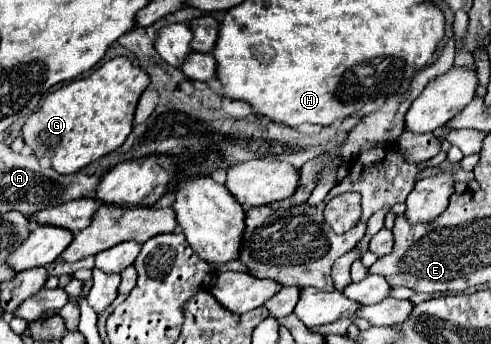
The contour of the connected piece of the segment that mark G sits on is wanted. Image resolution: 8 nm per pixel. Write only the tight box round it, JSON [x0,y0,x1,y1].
[23,57,149,173]

